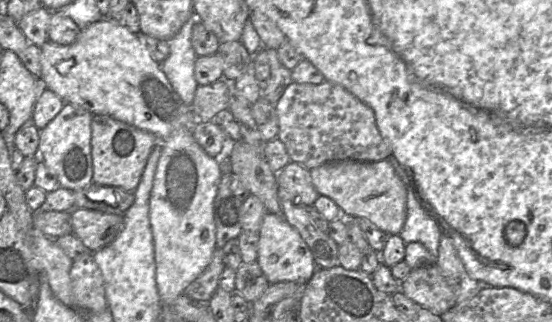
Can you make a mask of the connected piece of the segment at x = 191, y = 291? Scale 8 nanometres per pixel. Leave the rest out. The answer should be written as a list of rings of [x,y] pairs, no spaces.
[[[216,248],[209,265],[185,288],[182,295],[208,303],[216,292],[220,276],[226,267],[225,256],[222,248]]]

